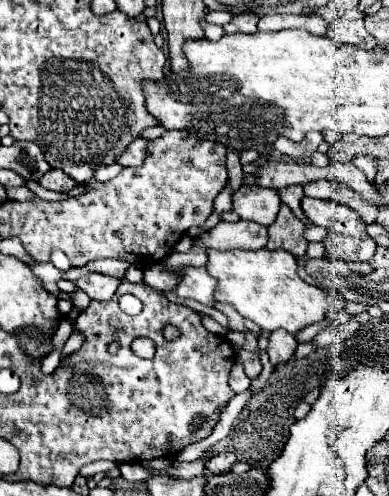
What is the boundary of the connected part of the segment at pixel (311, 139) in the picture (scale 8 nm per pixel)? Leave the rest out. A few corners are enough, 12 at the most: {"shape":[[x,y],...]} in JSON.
{"shape":[[309,132],[303,142],[277,138],[279,154],[305,162],[317,152],[323,134]]}

